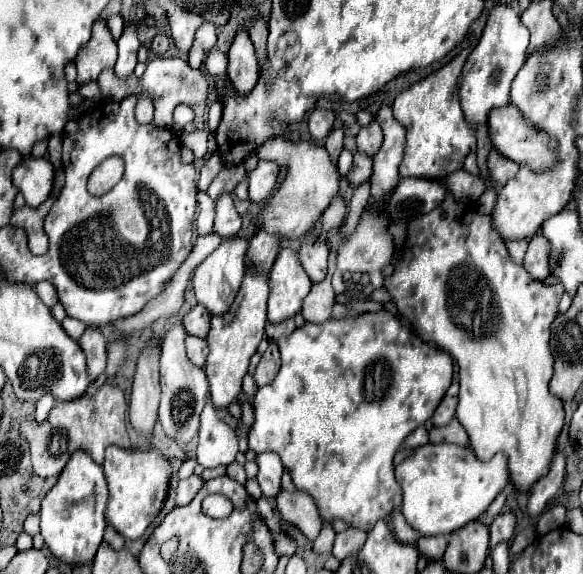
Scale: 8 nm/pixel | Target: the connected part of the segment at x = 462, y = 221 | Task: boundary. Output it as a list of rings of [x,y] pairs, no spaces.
[[[451,194],[445,196],[445,200],[435,210],[424,214],[423,217],[412,219],[408,224],[406,232],[406,240],[403,247],[403,255],[397,266],[394,267],[394,273],[387,282],[385,288],[391,292],[393,302],[397,304],[399,312],[415,324],[417,334],[421,336],[421,340],[431,342],[439,348],[443,348],[445,352],[449,352],[453,356],[453,360],[459,366],[459,406],[457,406],[457,420],[463,424],[463,428],[469,434],[471,440],[471,448],[475,450],[475,454],[481,460],[491,460],[497,452],[507,456],[507,464],[509,464],[509,476],[511,476],[511,484],[525,492],[531,490],[531,486],[543,478],[543,474],[547,474],[549,466],[551,466],[551,454],[555,454],[557,450],[557,438],[563,430],[563,422],[565,422],[565,408],[563,408],[563,400],[555,398],[549,392],[549,380],[553,376],[553,354],[549,348],[549,340],[551,340],[551,324],[555,320],[555,316],[559,314],[557,306],[559,306],[559,298],[563,296],[563,288],[559,284],[543,284],[541,280],[531,278],[531,274],[527,274],[527,270],[523,270],[523,266],[515,264],[511,260],[511,256],[507,254],[507,246],[501,240],[501,236],[493,230],[491,226],[491,216],[481,216],[477,212],[473,212],[473,206],[467,202],[457,202]]]

